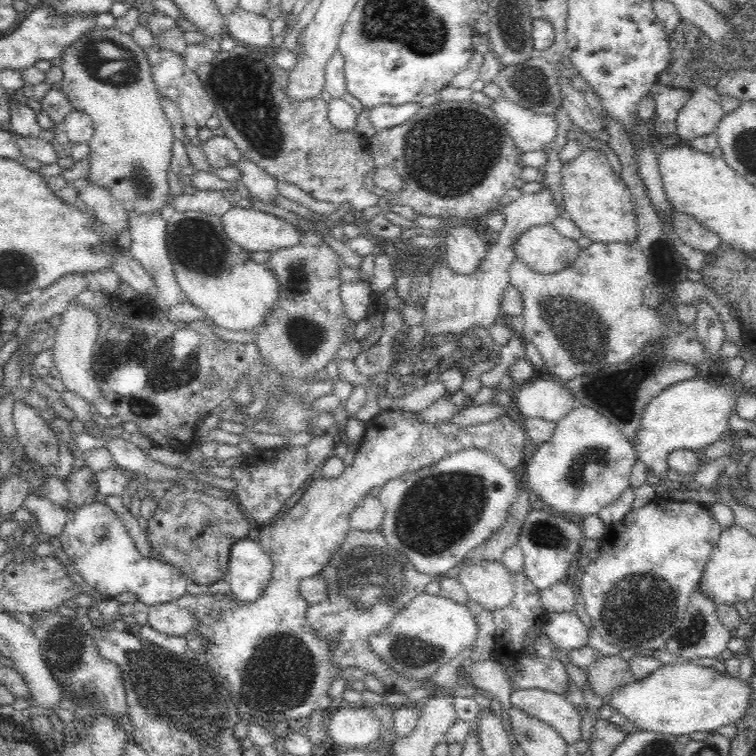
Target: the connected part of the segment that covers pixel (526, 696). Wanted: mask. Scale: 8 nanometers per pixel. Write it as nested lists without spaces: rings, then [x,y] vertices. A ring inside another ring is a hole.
[[[528,688],[511,690],[510,701],[528,716],[536,717],[554,728],[571,746],[582,738],[582,716],[578,707],[559,694]]]

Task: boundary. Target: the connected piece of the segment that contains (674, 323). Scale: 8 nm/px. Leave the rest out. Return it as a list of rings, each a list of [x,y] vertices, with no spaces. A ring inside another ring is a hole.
[[[593,242],[581,249],[579,258],[558,274],[538,274],[526,266],[524,261],[515,259],[509,268],[510,285],[520,291],[522,297],[522,316],[525,320],[522,337],[532,342],[544,360],[541,372],[558,382],[601,372],[603,369],[628,362],[652,339],[664,341],[664,356],[667,360],[690,362],[704,373],[708,373],[714,357],[705,350],[694,328],[689,328],[679,320],[661,318],[657,308],[643,303],[644,289],[650,284],[648,257],[636,244],[615,242]]]

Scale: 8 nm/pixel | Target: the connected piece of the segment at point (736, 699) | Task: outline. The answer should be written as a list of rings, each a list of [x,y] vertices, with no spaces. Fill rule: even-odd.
[[[676,661],[654,670],[650,676],[642,680],[634,680],[634,682],[620,686],[608,696],[605,704],[609,704],[613,710],[622,714],[627,719],[627,724],[635,725],[637,730],[677,737],[682,734],[692,734],[692,732],[712,733],[722,726],[732,726],[740,722],[740,718],[744,718],[748,710],[750,698],[752,698],[752,687],[748,681],[740,679],[739,675],[728,676],[718,673],[711,667],[710,662]]]

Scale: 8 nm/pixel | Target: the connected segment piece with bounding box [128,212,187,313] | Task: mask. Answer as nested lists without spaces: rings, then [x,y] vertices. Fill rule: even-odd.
[[[157,212],[148,214],[129,213],[128,229],[131,236],[131,247],[129,250],[132,256],[140,263],[144,270],[152,277],[155,284],[154,306],[162,313],[186,302],[186,295],[177,283],[173,273],[173,266],[167,251],[167,226],[162,215]]]

